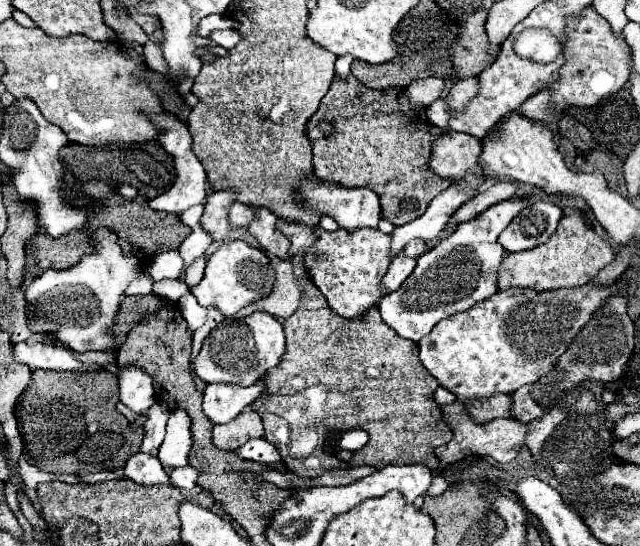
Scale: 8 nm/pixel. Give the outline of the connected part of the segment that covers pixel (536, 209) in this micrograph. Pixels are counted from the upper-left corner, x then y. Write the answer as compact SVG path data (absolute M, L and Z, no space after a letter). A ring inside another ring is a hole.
M539 200L511 220L505 232L499 234L499 244L507 252L531 250L549 240L561 218L563 212L557 204Z

